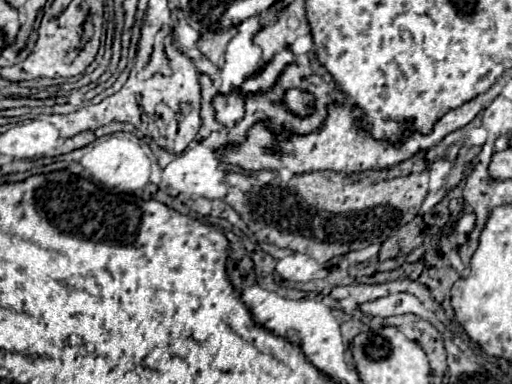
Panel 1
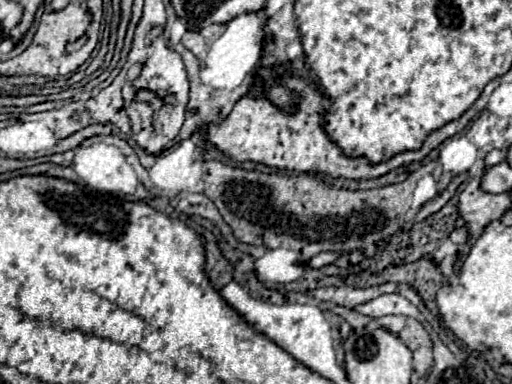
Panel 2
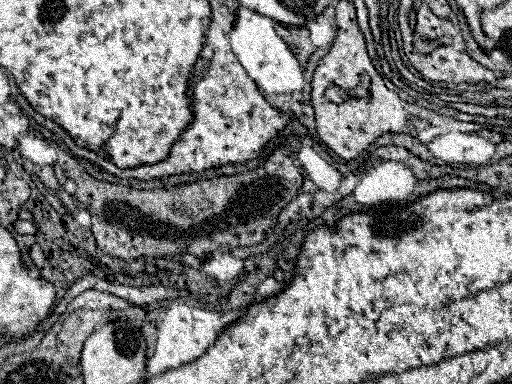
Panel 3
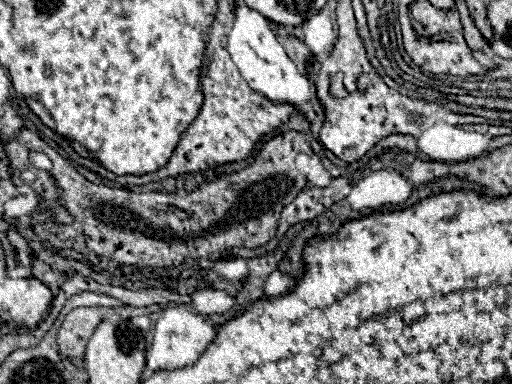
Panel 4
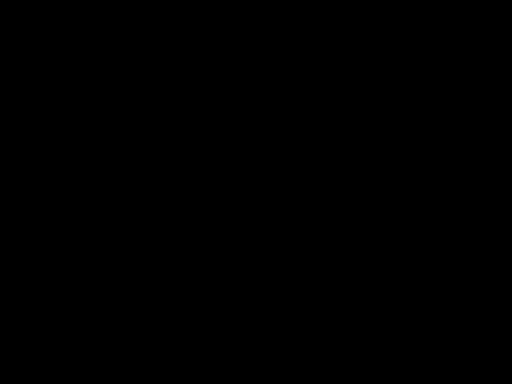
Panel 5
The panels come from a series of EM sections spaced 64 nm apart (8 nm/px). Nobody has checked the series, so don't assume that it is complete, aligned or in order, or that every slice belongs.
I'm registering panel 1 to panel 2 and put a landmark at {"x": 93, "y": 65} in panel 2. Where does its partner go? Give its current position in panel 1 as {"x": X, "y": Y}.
{"x": 101, "y": 68}

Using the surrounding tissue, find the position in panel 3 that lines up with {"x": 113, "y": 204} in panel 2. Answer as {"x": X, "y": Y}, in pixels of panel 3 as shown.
{"x": 382, "y": 209}

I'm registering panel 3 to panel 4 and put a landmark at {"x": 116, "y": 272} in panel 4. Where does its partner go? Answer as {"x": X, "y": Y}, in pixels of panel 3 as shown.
{"x": 118, "y": 271}

